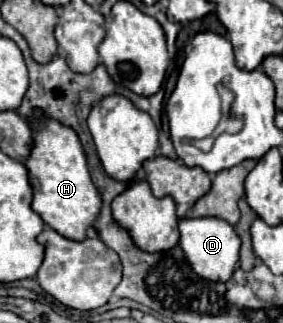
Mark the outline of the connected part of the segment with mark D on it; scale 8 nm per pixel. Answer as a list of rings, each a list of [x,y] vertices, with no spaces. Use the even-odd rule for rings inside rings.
[[[214,217],[182,219],[180,221],[180,247],[196,275],[214,283],[226,283],[232,277],[238,263],[240,239],[234,233],[234,227],[222,219],[214,219]]]

